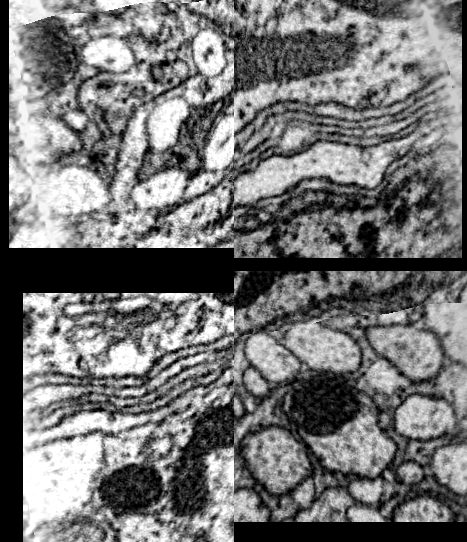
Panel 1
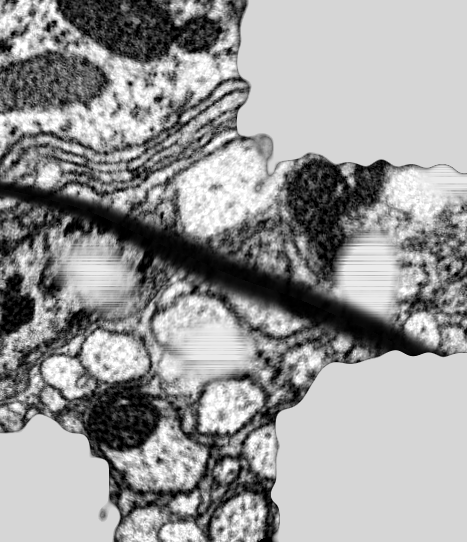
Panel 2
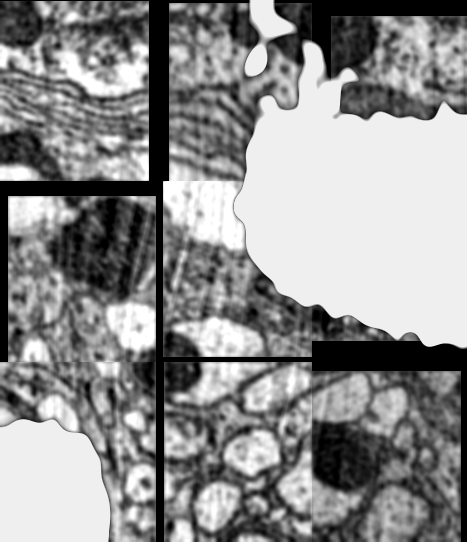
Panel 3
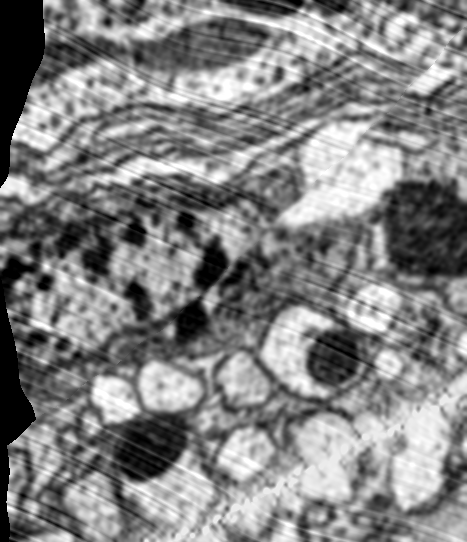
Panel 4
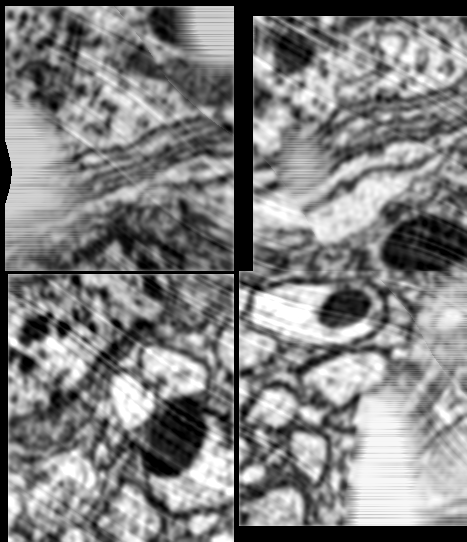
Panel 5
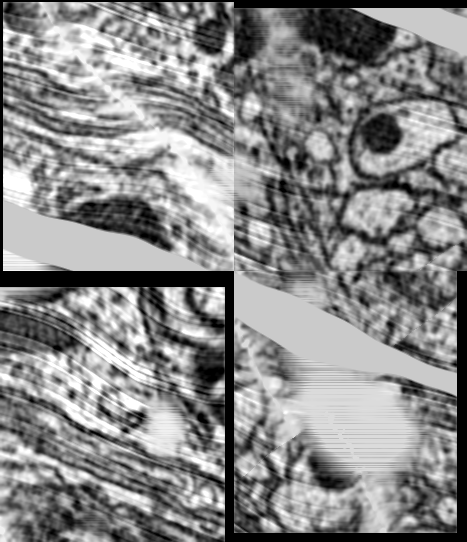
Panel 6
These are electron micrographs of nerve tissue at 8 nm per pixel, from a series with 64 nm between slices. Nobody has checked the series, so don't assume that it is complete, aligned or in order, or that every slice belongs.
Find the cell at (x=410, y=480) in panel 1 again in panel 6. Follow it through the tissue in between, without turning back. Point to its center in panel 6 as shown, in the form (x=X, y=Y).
(x=246, y=504)

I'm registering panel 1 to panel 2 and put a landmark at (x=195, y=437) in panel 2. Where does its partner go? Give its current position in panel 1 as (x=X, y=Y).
(x=389, y=435)

